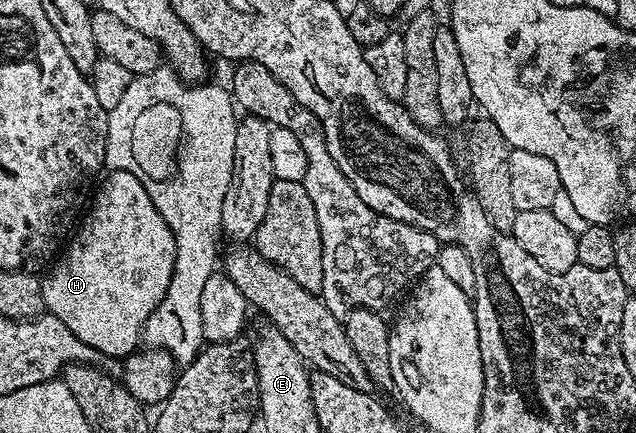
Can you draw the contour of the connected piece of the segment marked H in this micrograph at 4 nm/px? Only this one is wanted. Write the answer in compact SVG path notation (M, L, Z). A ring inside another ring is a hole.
M116 170L107 173L97 183L92 201L69 242L65 247L66 255L64 250L53 263L54 271L42 278L43 307L57 321L68 324L77 338L94 349L95 355L107 354L120 360L127 354L135 353L142 342L142 329L148 316L152 316L168 292L176 264L176 240L168 224L164 224L164 216L160 216L156 204L152 204L152 196L148 196L144 184L140 184L132 172Z

